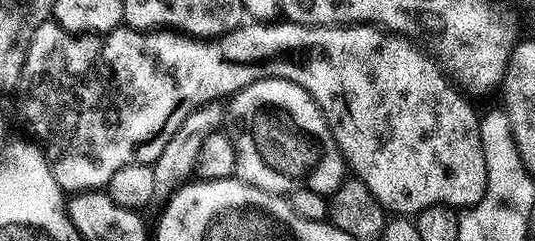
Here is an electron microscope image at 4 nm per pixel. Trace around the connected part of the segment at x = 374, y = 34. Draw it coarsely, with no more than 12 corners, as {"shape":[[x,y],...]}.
{"shape":[[40,24],[18,110],[63,192],[300,84],[387,211],[469,208],[479,111],[369,24]]}

